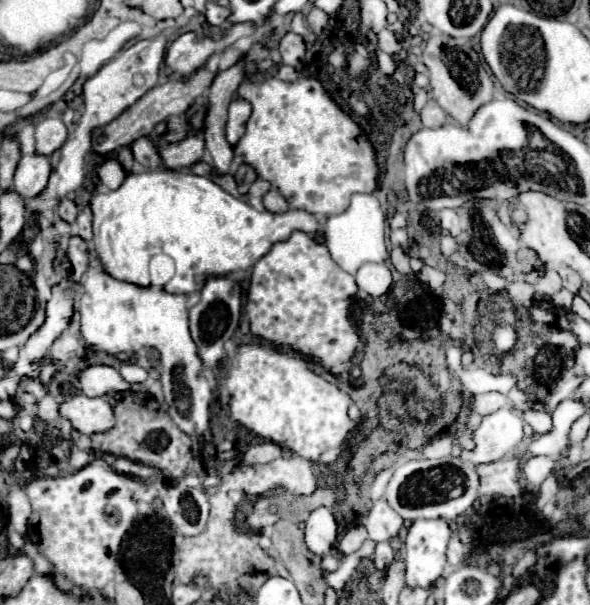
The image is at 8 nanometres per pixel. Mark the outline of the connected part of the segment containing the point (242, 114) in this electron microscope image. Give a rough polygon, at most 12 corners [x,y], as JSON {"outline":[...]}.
{"outline":[[231,102],[227,116],[227,142],[235,146],[245,134],[251,106]]}

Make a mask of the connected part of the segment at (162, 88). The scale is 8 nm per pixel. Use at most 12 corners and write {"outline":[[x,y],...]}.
{"outline":[[205,68],[151,88],[93,136],[111,154],[183,114],[211,86]]}

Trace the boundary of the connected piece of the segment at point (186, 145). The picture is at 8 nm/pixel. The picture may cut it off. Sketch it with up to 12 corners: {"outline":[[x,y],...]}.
{"outline":[[189,134],[159,144],[165,168],[185,170],[203,158],[205,142]]}

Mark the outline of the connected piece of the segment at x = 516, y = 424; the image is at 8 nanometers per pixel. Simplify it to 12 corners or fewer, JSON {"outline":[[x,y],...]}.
{"outline":[[511,410],[483,416],[473,464],[511,452],[523,434],[523,418]]}

